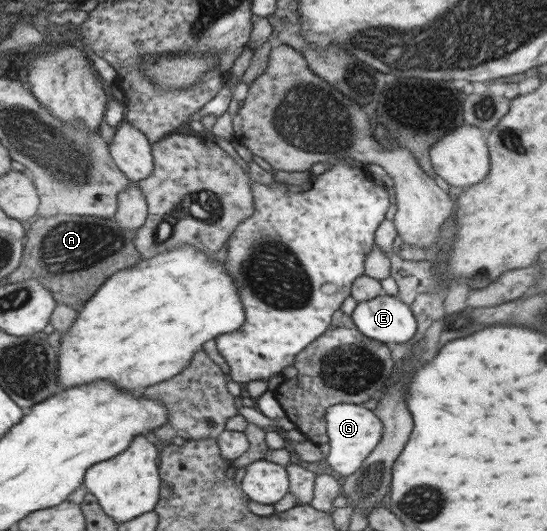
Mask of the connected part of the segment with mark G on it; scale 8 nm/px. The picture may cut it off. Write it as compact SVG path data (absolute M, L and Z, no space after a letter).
M347 402L328 407L323 419L326 422L326 435L328 436L325 447L325 462L339 476L349 476L356 472L363 459L369 456L369 453L379 442L382 433L381 421L375 418L373 411L364 408L360 404Z

